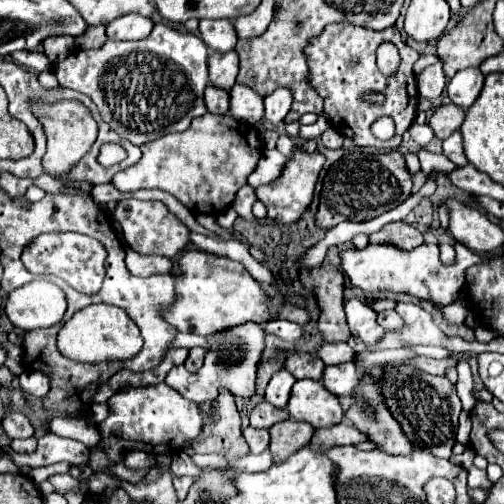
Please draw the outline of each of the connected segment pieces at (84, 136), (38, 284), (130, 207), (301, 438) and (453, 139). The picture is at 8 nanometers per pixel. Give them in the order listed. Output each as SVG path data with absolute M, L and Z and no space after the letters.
M66 100L66 102L58 102L56 106L40 104L40 108L34 112L40 116L40 122L44 124L46 138L48 138L48 152L44 154L44 170L50 176L62 174L90 150L90 146L94 144L96 134L98 134L98 126L96 126L94 118L90 116L90 110L84 108L80 102Z
M44 276L14 290L6 302L6 316L16 328L48 328L62 320L66 312L64 292Z
M128 198L118 202L118 208L114 210L114 218L124 230L130 248L142 256L160 254L160 256L176 258L190 244L190 230L166 208L164 202L142 202L142 200Z
M284 420L270 428L270 454L276 464L288 460L296 450L304 448L314 434L314 426L298 420Z
M456 132L450 138L444 140L444 154L456 164L456 166L466 166L468 160L464 156L464 148L462 148L462 134Z

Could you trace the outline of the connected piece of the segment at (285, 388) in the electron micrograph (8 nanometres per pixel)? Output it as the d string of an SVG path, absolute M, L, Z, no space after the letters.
M286 368L278 370L266 386L266 402L270 402L272 406L278 406L278 408L286 408L294 382L296 382L296 378Z

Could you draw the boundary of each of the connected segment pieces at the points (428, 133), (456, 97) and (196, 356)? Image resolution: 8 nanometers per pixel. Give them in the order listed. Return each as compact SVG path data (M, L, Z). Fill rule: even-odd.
M412 124L408 132L410 132L412 140L418 142L418 144L420 144L420 140L426 144L426 142L432 138L432 130L430 130L428 124Z
M464 68L450 80L446 90L450 100L466 110L480 96L482 86L484 86L484 74L480 72L480 68Z
M192 348L186 362L184 362L186 370L188 372L198 372L202 368L202 364L204 364L204 348Z

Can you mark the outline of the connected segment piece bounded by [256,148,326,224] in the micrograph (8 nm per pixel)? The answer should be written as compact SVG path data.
M296 148L292 158L290 158L290 162L282 170L280 178L274 180L272 184L256 188L258 200L262 200L266 204L266 208L268 208L268 216L278 220L280 224L294 224L294 222L298 222L298 218L302 218L302 214L312 204L312 196L314 196L314 190L316 190L318 174L320 174L324 162L326 162L326 158L320 152L306 154L306 152L300 152Z

